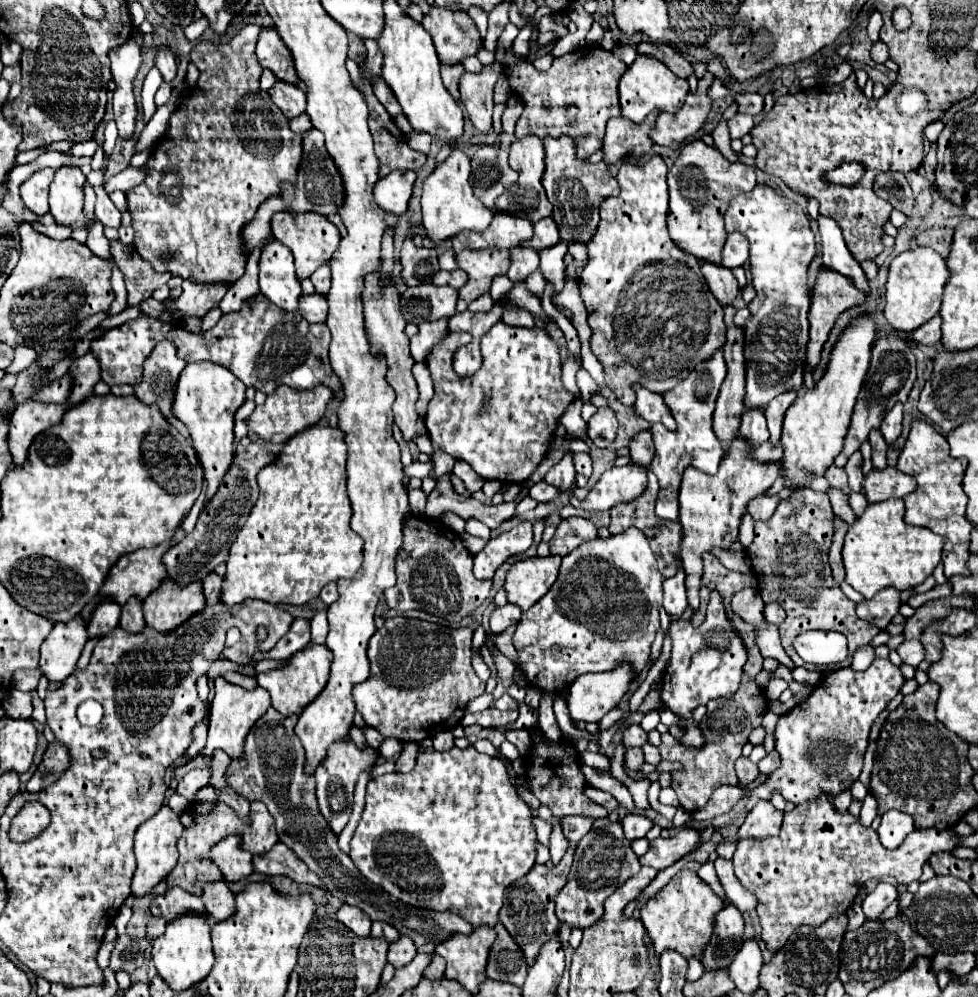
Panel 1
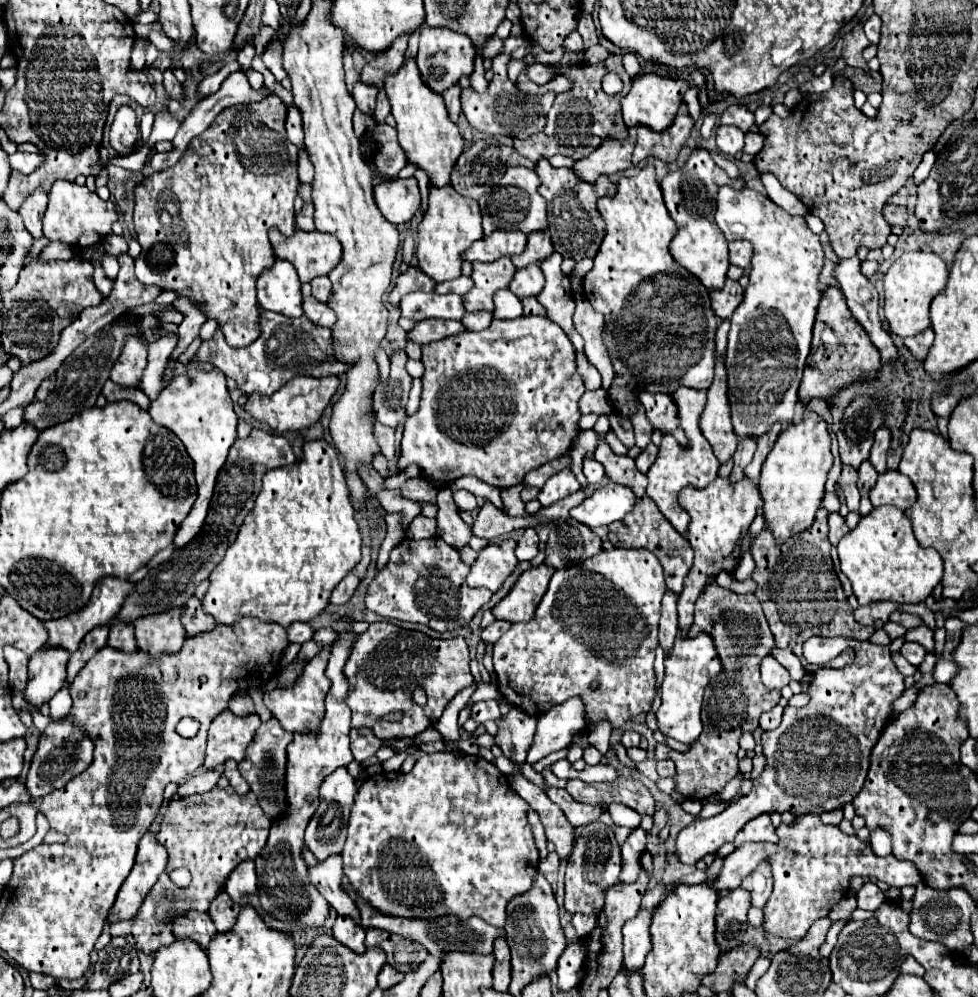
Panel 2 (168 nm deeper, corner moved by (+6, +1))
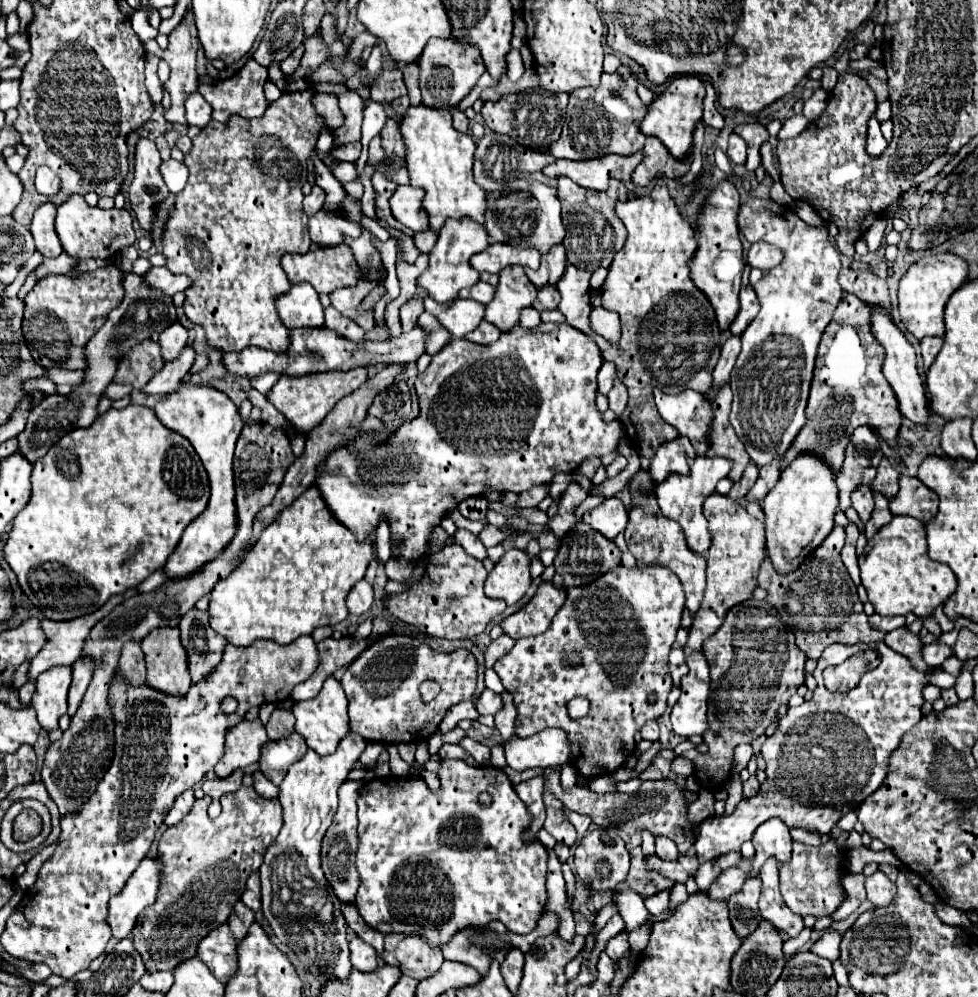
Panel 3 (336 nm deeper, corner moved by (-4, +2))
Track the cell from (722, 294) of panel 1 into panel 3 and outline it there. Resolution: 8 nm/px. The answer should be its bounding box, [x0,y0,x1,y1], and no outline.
[731,286,759,336]

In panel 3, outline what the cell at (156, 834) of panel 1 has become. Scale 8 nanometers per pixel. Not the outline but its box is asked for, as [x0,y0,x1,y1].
[107,860,159,940]

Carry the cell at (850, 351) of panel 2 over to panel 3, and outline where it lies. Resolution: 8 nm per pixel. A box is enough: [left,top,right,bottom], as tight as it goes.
[781,294,901,474]

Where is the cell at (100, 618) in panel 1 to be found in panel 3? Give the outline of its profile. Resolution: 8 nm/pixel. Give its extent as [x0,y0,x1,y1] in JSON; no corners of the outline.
[67,658,91,718]

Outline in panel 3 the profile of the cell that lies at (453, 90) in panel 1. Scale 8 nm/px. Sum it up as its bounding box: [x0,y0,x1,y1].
[451,108,469,134]

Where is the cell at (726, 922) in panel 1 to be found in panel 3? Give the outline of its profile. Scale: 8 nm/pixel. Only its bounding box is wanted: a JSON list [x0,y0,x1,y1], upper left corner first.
[727,878,761,938]

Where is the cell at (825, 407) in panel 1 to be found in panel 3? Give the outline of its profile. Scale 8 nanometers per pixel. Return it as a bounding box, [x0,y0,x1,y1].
[761,456,837,574]

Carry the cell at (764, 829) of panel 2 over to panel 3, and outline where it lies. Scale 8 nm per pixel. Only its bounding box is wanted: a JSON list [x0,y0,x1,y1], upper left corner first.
[749,818,793,878]

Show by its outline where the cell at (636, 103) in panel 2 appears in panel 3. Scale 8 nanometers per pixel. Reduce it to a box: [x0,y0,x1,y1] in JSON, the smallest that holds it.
[641,76,705,160]

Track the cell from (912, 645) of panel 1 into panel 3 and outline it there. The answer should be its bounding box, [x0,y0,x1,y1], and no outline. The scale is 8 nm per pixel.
[923,642,953,666]

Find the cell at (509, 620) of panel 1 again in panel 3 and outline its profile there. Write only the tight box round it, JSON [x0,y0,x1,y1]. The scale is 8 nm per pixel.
[485,636,515,668]

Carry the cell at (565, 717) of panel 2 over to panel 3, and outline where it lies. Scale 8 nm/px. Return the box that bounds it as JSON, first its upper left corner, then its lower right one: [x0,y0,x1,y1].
[503,728,567,772]

